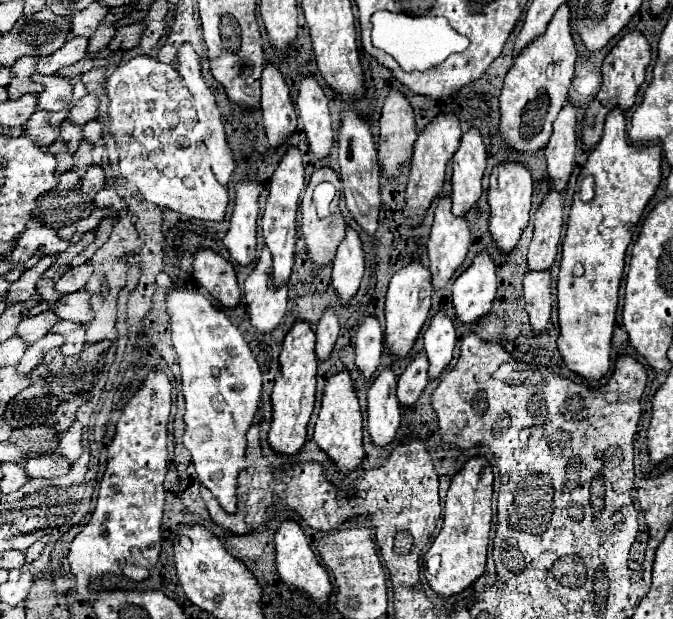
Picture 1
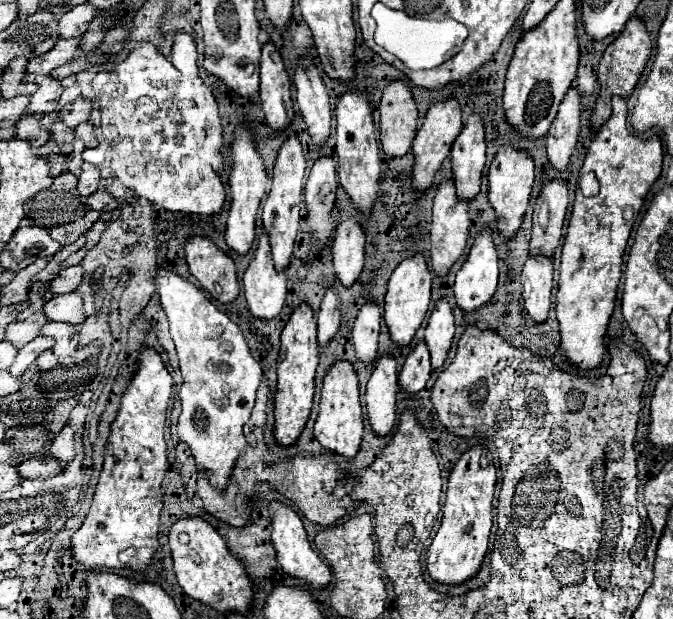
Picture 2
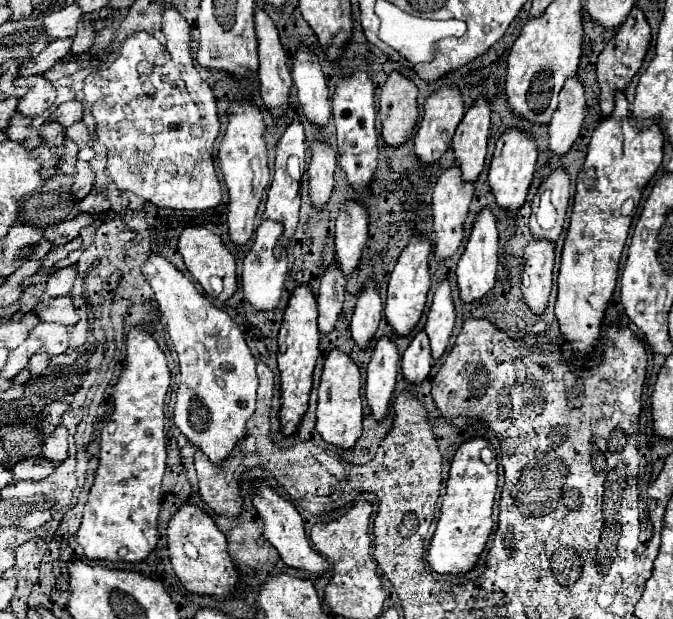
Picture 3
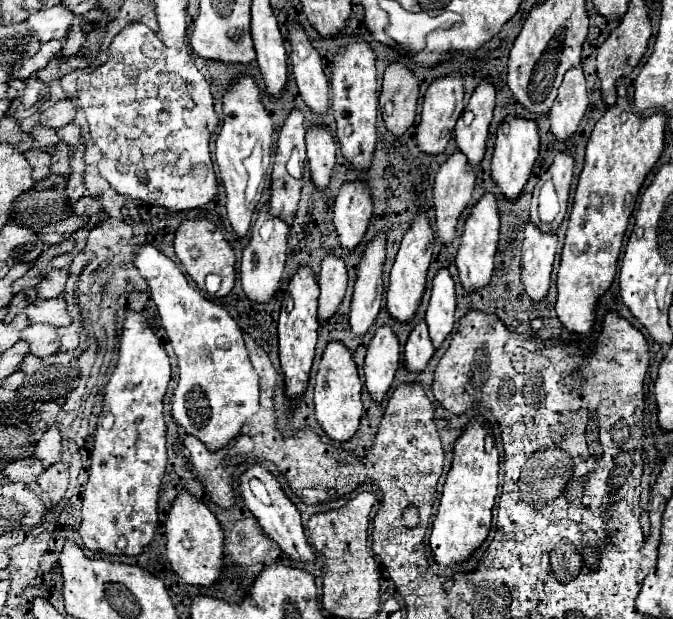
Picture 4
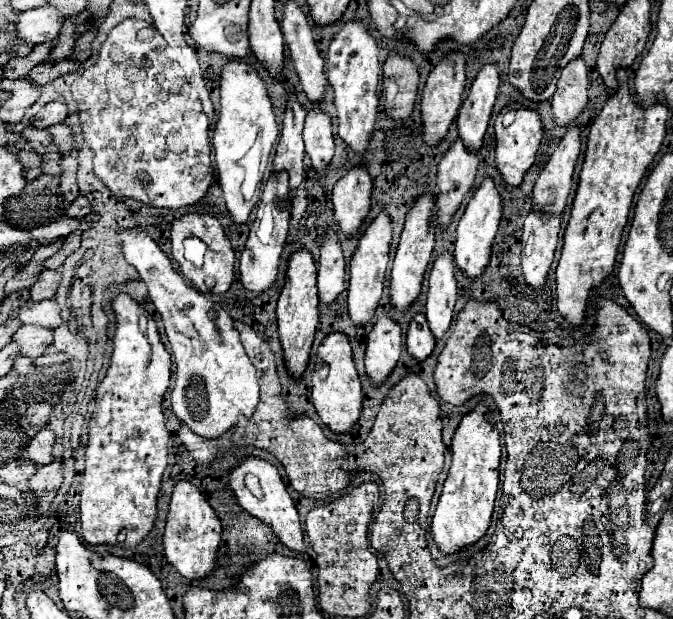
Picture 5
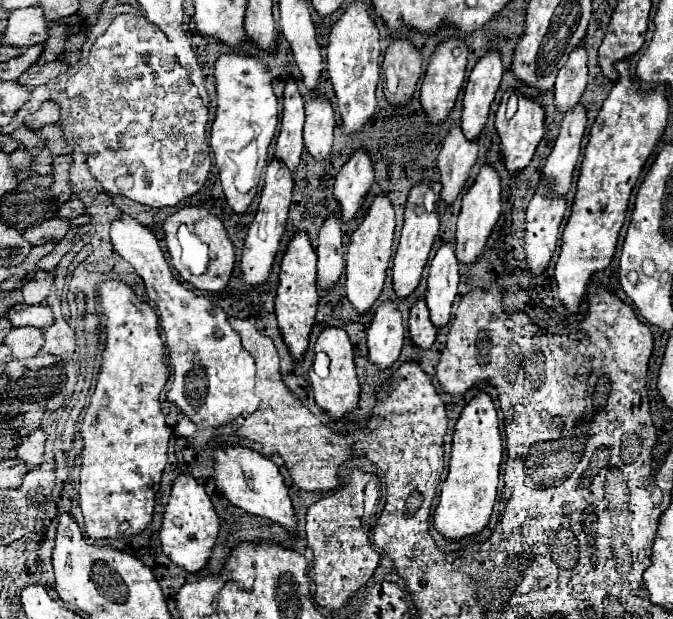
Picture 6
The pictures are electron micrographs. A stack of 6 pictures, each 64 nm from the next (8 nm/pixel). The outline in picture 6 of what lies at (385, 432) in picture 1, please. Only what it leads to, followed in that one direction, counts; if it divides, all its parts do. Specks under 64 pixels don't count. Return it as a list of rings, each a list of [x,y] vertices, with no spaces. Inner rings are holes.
[[[384,302],[368,328],[368,358],[378,370],[390,368],[402,350],[404,326],[402,316],[392,302]]]

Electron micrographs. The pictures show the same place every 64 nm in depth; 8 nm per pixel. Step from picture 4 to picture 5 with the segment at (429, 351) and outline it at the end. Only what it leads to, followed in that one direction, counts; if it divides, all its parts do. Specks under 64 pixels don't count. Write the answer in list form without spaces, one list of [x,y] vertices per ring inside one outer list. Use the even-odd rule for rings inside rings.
[[[418,314],[412,322],[410,322],[410,328],[408,328],[408,336],[406,336],[406,350],[408,354],[422,362],[426,360],[432,350],[434,350],[434,336],[428,328],[428,322],[426,322],[426,316],[424,314]]]

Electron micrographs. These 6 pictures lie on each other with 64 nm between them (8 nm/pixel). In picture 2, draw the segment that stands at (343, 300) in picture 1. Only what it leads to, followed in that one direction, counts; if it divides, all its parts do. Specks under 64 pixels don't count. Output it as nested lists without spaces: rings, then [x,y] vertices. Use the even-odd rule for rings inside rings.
[[[344,218],[338,224],[332,258],[338,282],[344,288],[350,288],[364,268],[364,232],[352,218]]]

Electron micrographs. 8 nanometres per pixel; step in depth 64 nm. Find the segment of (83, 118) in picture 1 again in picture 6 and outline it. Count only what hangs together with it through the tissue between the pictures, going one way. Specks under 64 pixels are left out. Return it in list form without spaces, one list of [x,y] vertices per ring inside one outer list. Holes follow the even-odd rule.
[[[50,100],[50,102],[44,102],[40,110],[28,114],[26,120],[24,120],[24,124],[26,124],[28,128],[32,128],[32,130],[40,130],[42,126],[46,126],[46,124],[56,124],[58,120],[60,120],[60,106]]]

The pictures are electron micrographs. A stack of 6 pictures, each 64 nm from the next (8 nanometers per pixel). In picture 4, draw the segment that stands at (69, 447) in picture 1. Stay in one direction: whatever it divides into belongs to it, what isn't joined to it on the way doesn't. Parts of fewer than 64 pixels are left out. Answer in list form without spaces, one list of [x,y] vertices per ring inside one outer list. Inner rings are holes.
[[[52,426],[42,438],[40,442],[34,446],[34,456],[42,462],[46,462],[48,466],[50,464],[56,464],[62,456],[62,434],[56,426]]]

